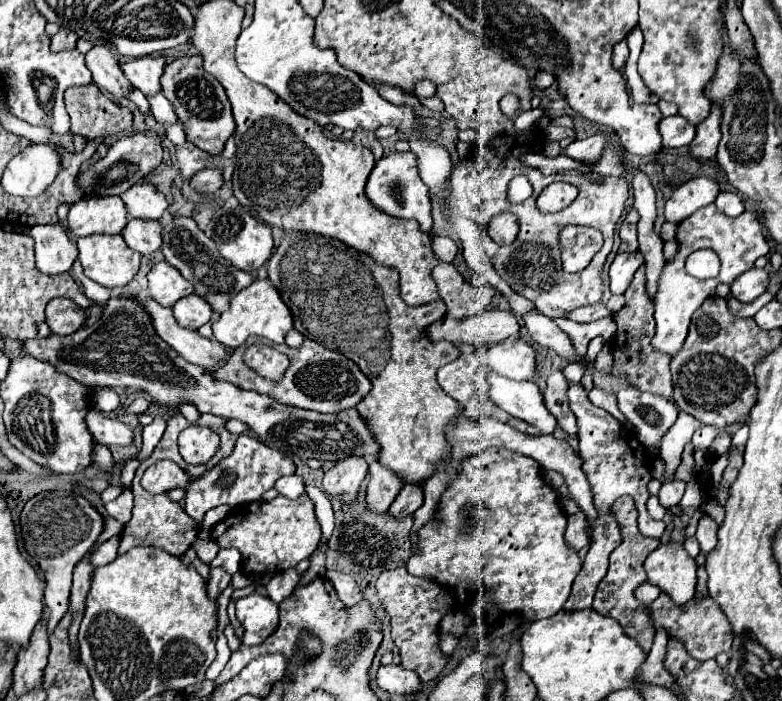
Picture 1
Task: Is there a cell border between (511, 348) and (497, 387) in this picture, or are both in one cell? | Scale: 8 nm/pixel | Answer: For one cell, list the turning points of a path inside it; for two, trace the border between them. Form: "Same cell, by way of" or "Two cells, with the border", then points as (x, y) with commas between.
Two cells, with the border (491, 370), (494, 370), (498, 375), (503, 375), (504, 377), (509, 377), (513, 380), (533, 380)

